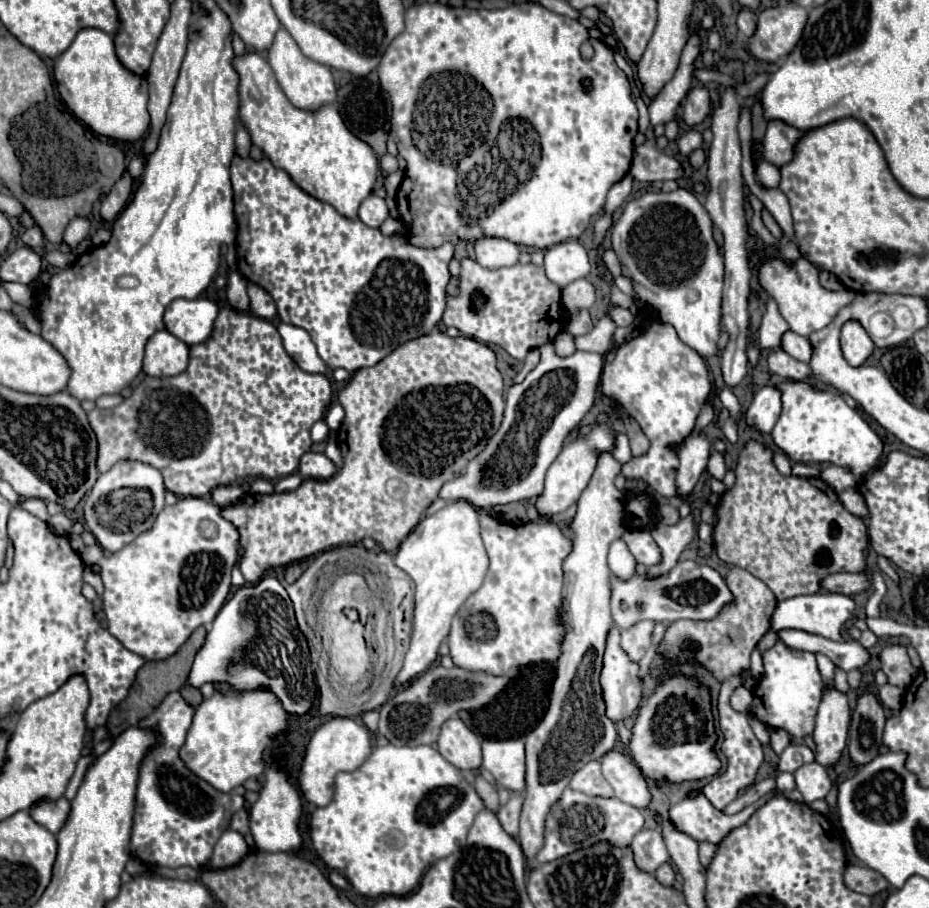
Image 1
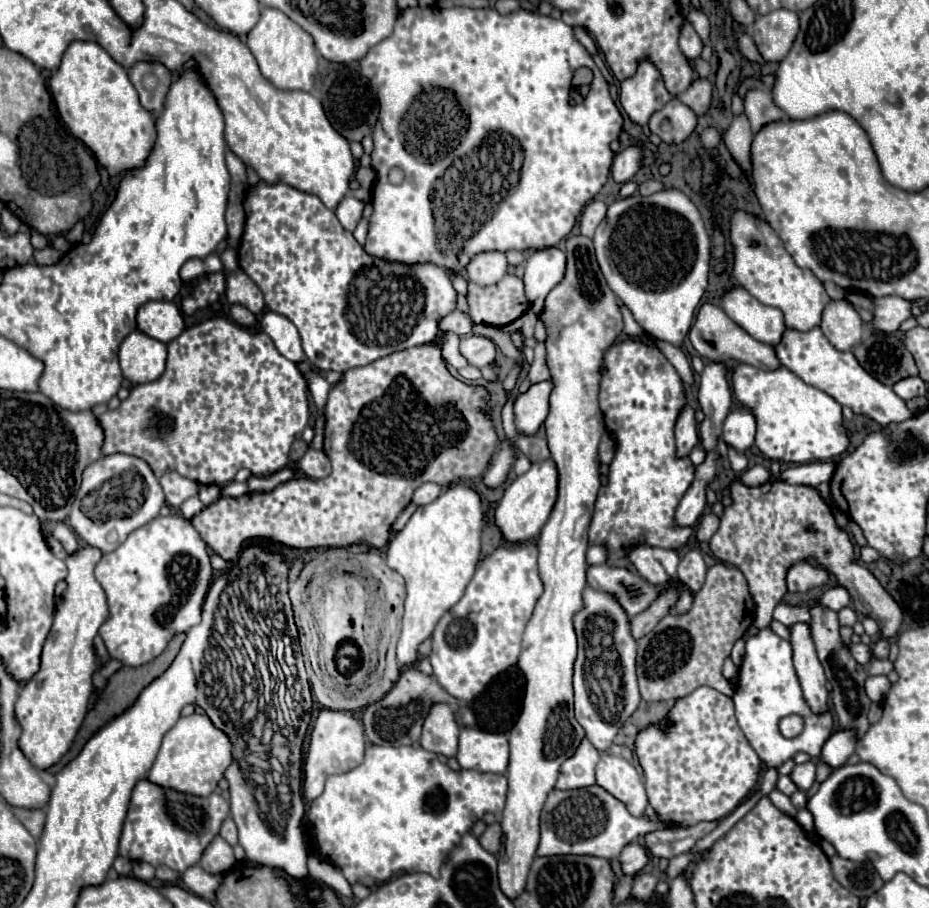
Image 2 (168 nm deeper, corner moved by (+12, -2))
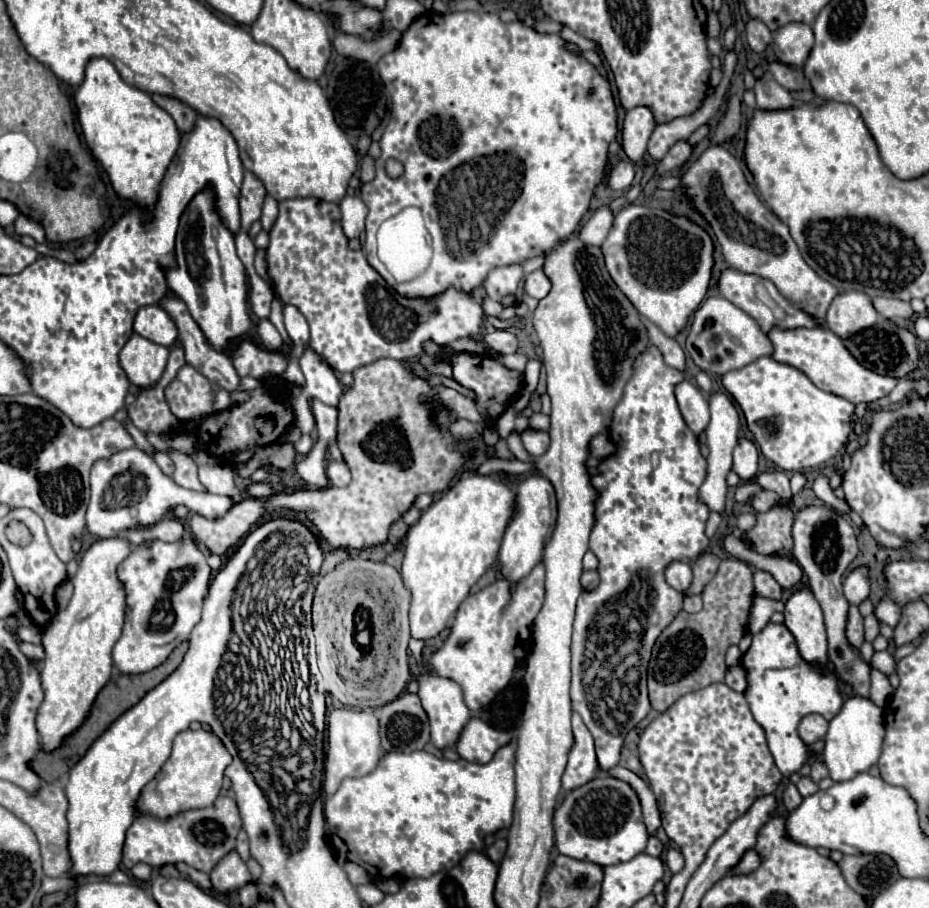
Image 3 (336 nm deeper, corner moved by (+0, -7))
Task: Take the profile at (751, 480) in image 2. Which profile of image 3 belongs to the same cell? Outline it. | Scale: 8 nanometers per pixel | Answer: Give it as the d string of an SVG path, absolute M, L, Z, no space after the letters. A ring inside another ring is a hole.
M741 484L737 490L735 490L735 502L747 502L751 496L755 496L757 492L761 492L761 488L757 484Z

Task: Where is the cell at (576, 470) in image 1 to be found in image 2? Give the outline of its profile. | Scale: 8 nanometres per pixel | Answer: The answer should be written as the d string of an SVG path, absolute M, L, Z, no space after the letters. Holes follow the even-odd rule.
M553 459L533 463L527 473L517 477L507 489L501 499L501 503L495 509L495 523L501 529L503 537L509 543L523 543L523 541L535 541L549 519L553 505L557 501L557 465L553 465Z

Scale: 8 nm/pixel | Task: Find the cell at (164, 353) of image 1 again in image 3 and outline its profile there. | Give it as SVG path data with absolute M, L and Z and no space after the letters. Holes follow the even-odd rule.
M133 334L119 352L119 364L131 384L147 388L161 378L167 366L167 356L169 350L165 346L153 344L139 334Z

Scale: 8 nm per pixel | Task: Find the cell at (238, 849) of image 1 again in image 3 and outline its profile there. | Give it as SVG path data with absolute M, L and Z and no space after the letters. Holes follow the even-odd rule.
M233 850L229 852L209 874L211 884L217 892L237 892L245 884L251 882L251 874L245 866L245 862L239 858L239 854Z

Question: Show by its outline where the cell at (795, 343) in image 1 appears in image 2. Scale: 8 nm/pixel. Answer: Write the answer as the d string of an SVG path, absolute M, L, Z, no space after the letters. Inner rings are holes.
M743 287L731 289L721 299L721 307L753 339L771 347L781 343L781 337L785 333L783 313L775 307L759 303Z

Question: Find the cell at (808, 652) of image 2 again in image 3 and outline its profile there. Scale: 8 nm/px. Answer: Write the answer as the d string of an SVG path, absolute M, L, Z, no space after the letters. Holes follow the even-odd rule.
M807 586L797 588L785 602L785 626L797 640L801 656L811 662L819 664L821 668L827 666L827 634L825 622L819 602L813 598L813 592Z

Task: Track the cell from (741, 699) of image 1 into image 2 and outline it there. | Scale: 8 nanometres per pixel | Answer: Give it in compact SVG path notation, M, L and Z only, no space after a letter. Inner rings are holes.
M713 565L707 571L705 585L695 595L693 609L681 617L665 615L651 633L637 641L637 679L641 697L645 701L681 699L703 685L731 697L733 685L723 677L721 665L731 655L735 641L751 627L753 607L755 601L743 573L733 565Z

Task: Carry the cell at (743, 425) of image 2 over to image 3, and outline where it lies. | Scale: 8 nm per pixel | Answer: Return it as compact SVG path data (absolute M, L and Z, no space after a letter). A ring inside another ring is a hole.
M739 440L735 452L733 452L733 472L743 480L749 482L757 476L757 458L759 450L751 440Z

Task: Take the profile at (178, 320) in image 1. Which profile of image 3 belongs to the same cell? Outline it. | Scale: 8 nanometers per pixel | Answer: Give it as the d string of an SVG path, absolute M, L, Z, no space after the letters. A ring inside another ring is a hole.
M157 304L143 306L141 310L137 310L135 320L133 320L133 330L139 336L143 336L151 342L157 342L161 346L171 346L177 340L177 328L175 328L173 320Z

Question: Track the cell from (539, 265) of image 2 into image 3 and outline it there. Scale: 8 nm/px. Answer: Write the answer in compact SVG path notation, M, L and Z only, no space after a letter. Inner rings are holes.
M535 270L535 272L531 272L531 274L525 276L525 286L523 286L523 288L525 288L525 292L527 292L529 296L541 300L541 298L547 296L551 284L549 284L547 276L543 274L543 270Z

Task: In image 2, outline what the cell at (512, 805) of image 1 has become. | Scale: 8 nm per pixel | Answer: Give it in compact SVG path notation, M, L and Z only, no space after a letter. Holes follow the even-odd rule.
M495 821L491 825L487 825L487 829L483 831L483 835L479 837L479 843L493 855L499 853L501 849L501 825Z

